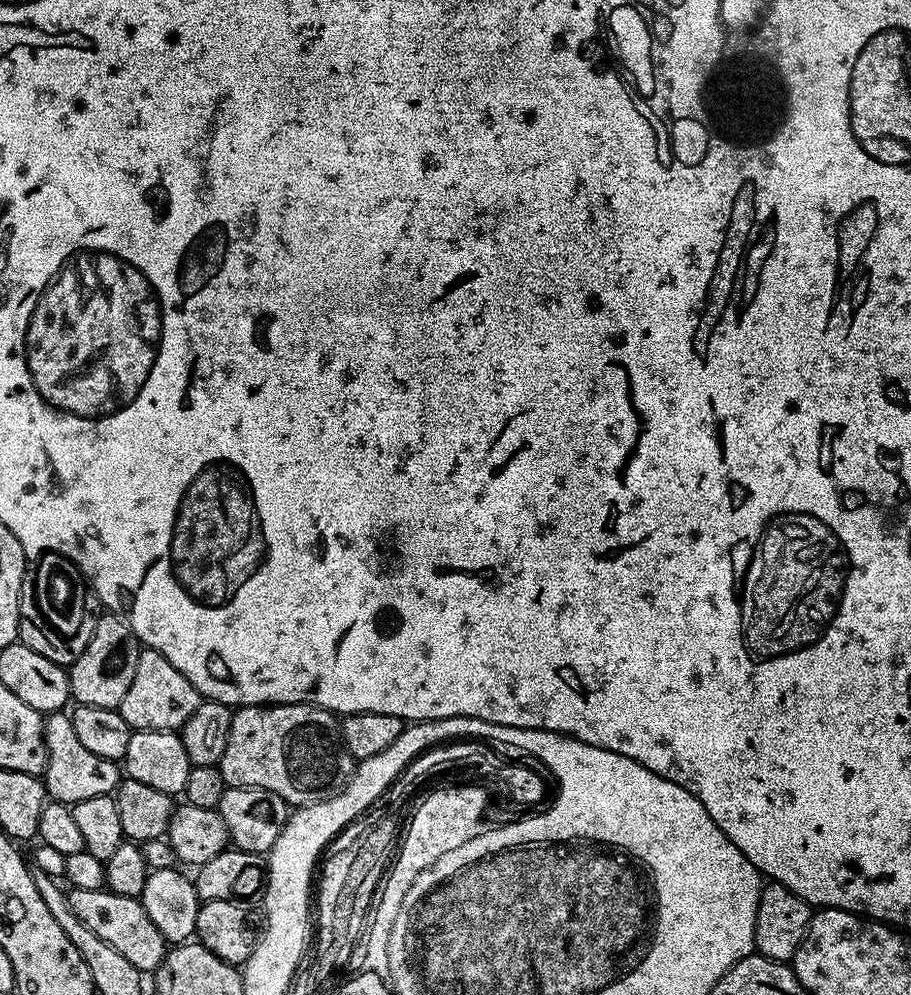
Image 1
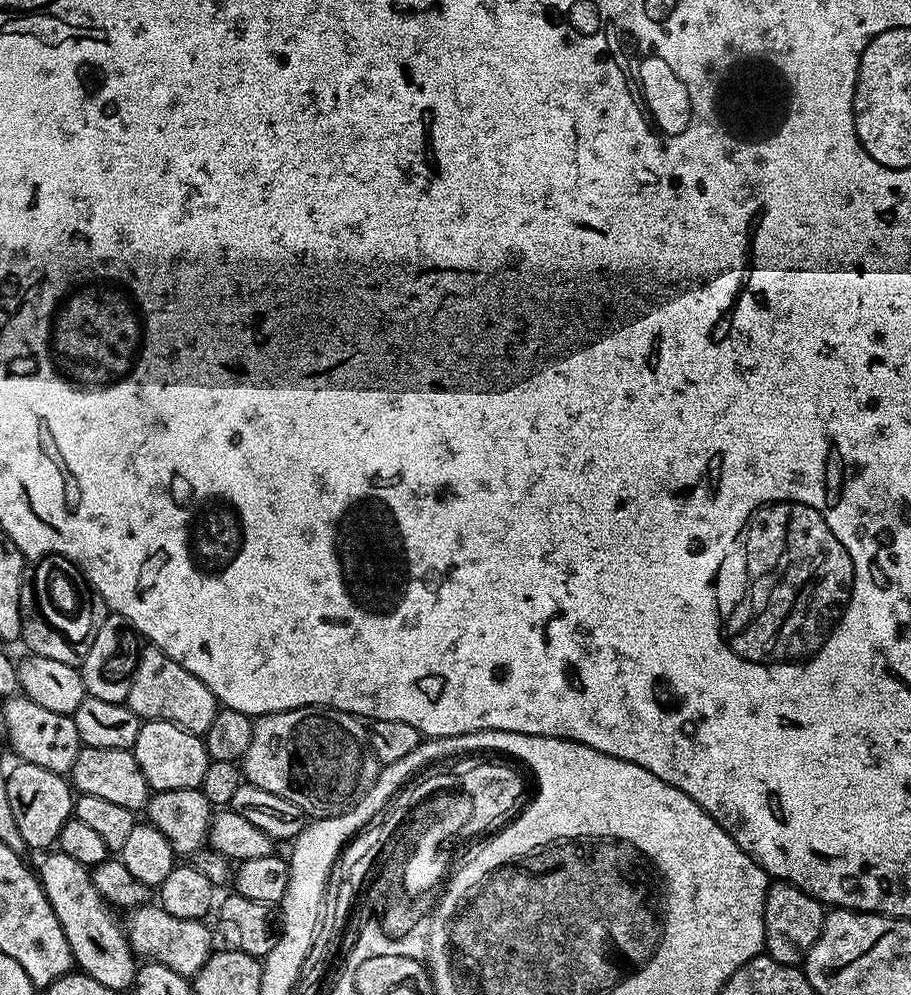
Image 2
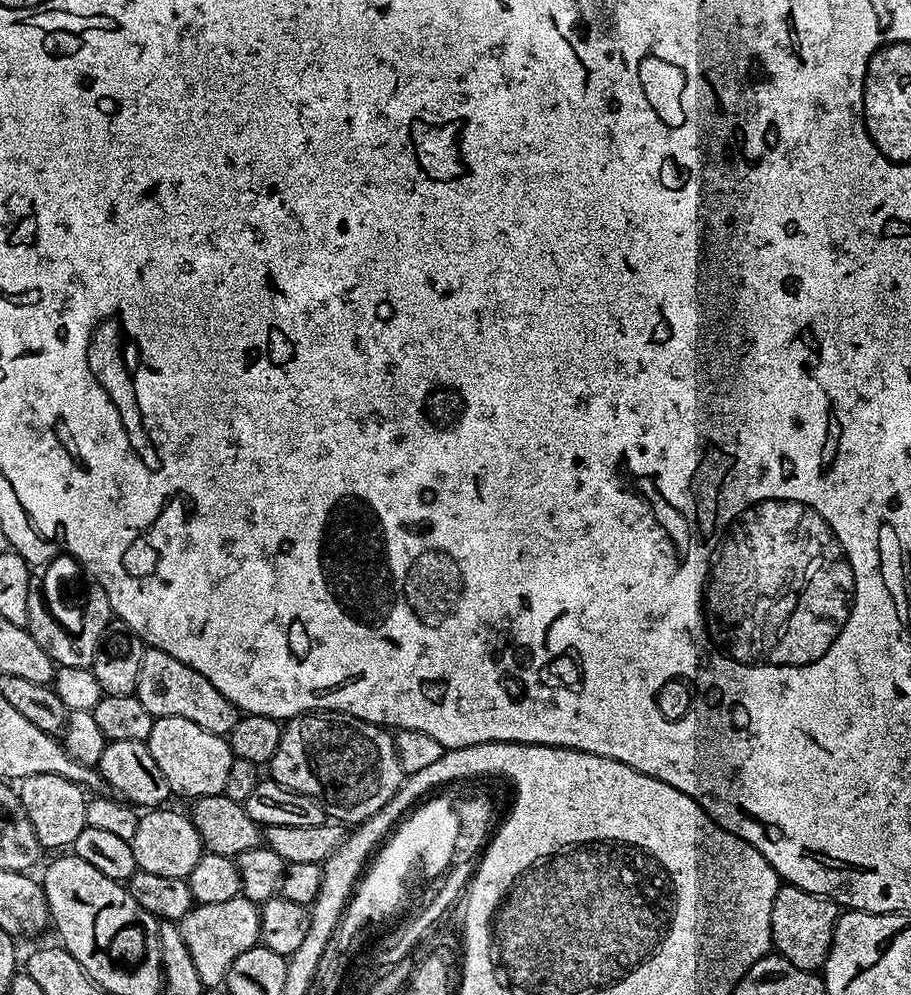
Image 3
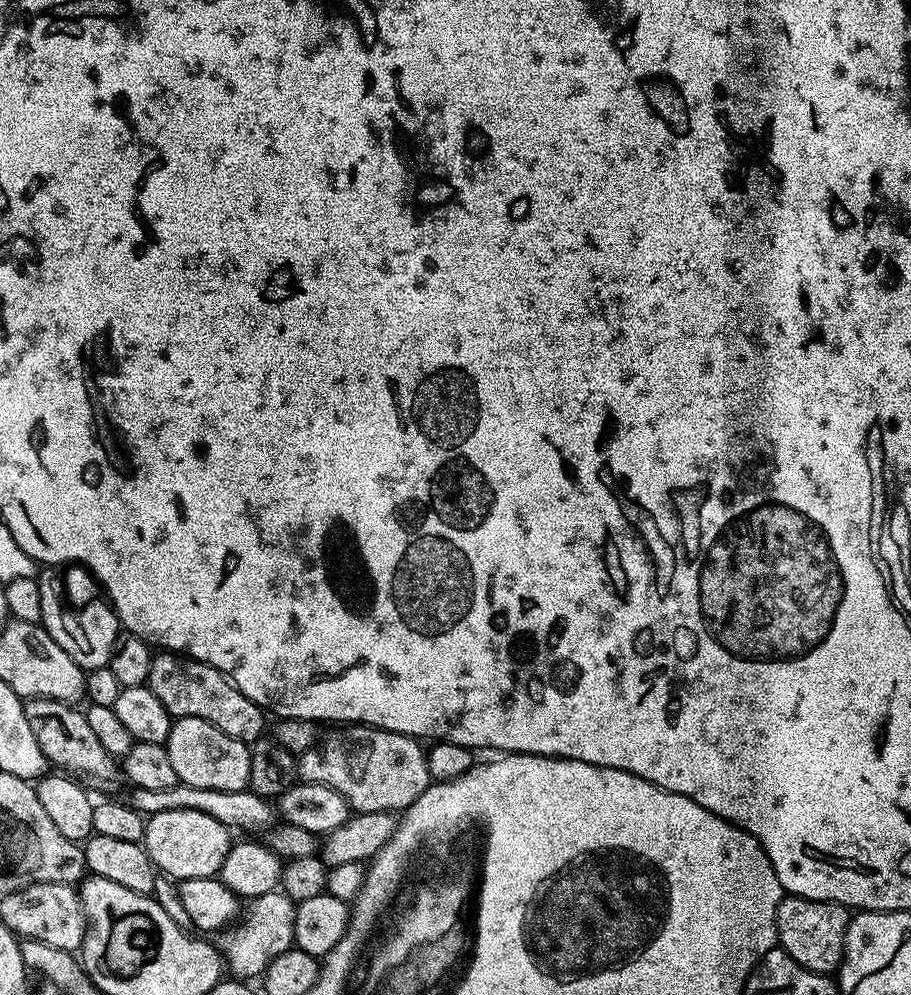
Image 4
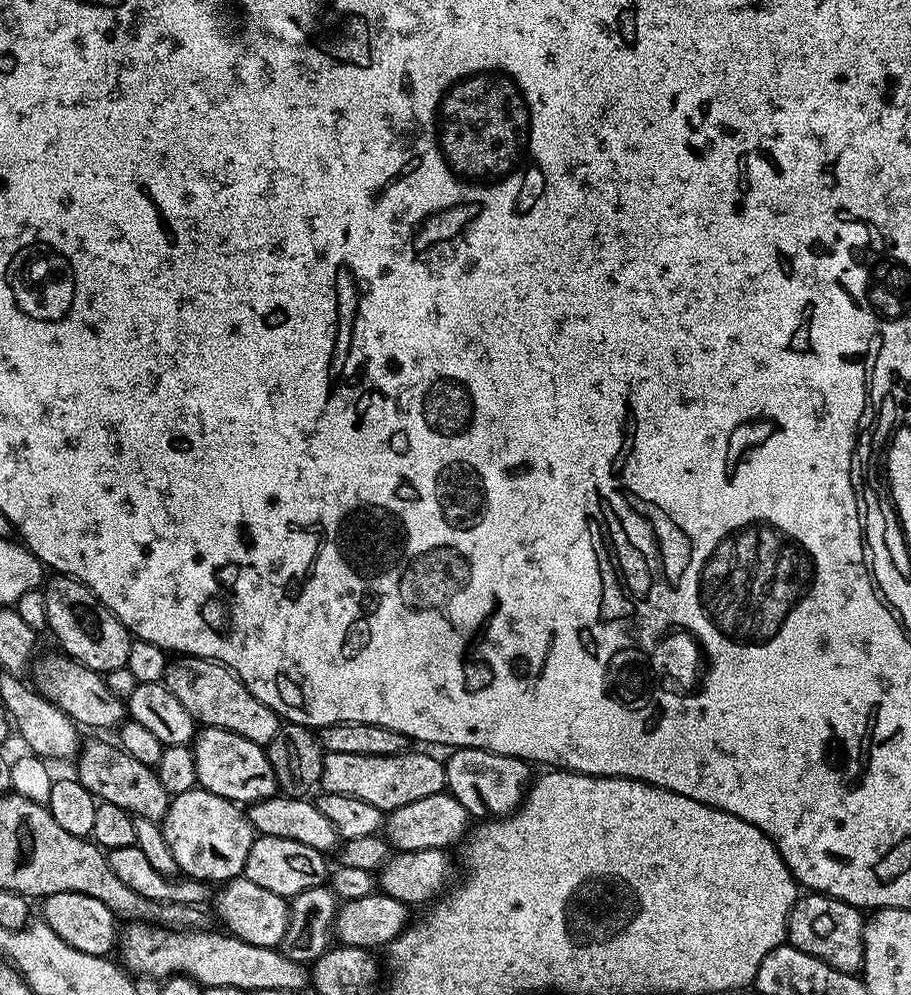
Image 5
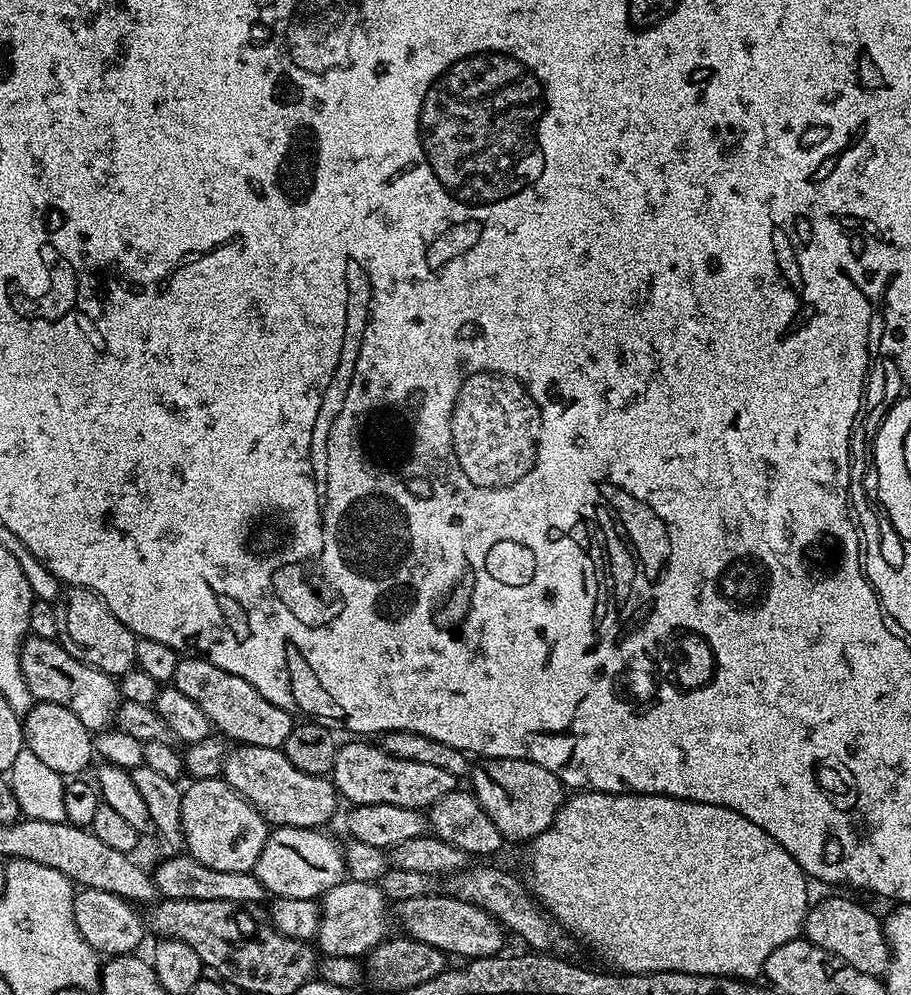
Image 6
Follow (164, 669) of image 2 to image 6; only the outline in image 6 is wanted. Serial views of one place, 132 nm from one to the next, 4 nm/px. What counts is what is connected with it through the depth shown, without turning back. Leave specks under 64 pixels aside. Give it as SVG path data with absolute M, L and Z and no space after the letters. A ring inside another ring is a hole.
M183 657L178 664L174 686L198 703L221 737L236 740L232 742L237 745L283 749L286 738L290 738L290 730L294 727L293 713L274 706L274 702L262 698L262 694L258 694L250 682L238 678L238 674L230 674L214 666L203 657Z

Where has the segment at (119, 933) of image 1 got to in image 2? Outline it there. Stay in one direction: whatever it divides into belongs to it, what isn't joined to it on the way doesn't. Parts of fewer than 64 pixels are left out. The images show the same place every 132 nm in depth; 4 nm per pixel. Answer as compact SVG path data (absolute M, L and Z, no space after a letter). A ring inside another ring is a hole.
M156 902L133 908L127 916L126 931L133 953L162 966L170 966L170 970L178 974L194 978L214 951L212 932L204 920L174 918L174 914L170 914Z

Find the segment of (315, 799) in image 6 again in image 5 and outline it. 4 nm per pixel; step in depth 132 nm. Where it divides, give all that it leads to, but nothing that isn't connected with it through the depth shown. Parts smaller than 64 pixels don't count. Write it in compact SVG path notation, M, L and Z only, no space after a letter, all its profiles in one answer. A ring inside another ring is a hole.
M201 727L191 745L194 754L194 770L199 787L210 794L218 794L241 806L256 804L277 795L274 770L270 766L267 751L261 745L250 742L230 730Z

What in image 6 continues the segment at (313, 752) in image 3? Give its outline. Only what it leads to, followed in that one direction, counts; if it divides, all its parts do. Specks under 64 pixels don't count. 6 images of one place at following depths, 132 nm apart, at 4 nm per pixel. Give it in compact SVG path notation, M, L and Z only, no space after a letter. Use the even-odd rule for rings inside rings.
M352 738L349 744L341 743L336 750L336 761L330 779L341 797L349 800L349 805L389 804L403 808L427 810L446 794L457 791L457 777L446 774L438 766L425 766L422 762L406 762L406 758L394 758L375 743L367 744L367 739Z

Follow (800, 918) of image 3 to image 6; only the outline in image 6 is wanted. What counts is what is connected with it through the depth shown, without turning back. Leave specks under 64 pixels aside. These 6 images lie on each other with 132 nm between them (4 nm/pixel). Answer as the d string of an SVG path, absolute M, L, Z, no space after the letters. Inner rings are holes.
M828 896L817 904L815 901L804 919L803 935L814 946L830 950L838 958L854 966L854 970L862 970L862 974L883 977L888 971L892 952L888 949L888 939L884 937L881 917L876 917L870 909L863 908L856 900L847 900L844 896Z

